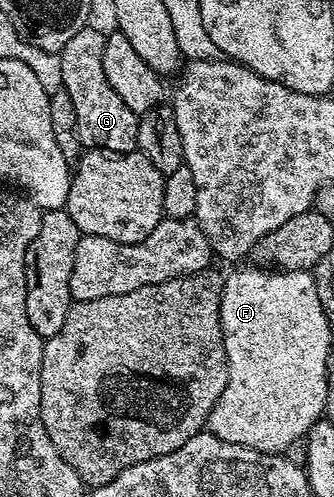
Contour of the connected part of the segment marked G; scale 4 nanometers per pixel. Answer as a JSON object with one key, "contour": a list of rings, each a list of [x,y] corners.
{"contour":[[[95,26],[83,27],[59,51],[62,67],[63,90],[70,95],[74,110],[78,113],[78,137],[85,148],[113,153],[137,150],[138,125],[140,120],[110,89],[106,73],[102,70],[102,49],[105,32],[95,31]]]}

